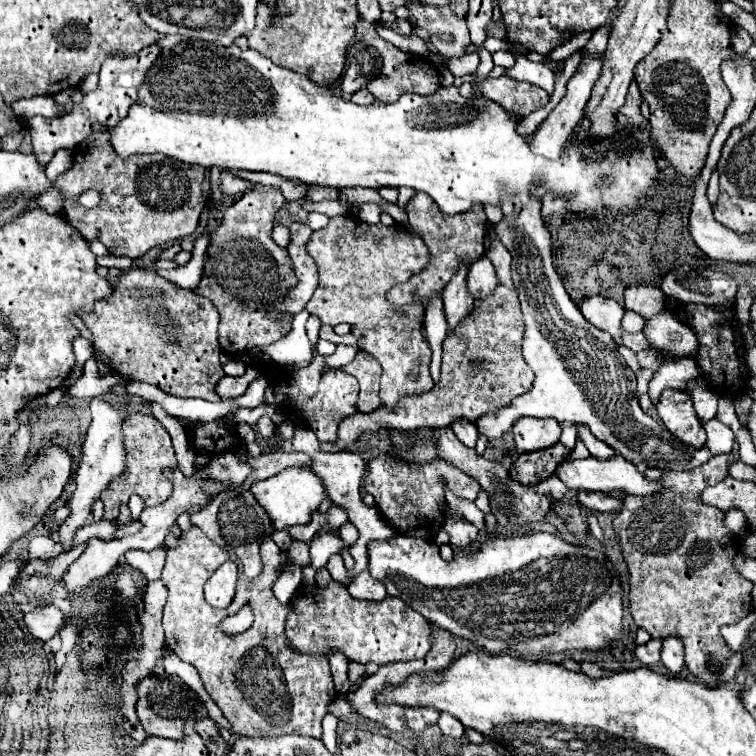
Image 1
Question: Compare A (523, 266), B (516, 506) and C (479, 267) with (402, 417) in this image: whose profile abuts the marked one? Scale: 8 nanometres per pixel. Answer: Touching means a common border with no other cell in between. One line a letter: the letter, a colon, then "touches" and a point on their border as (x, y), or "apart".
A: touches (523, 358)
B: touches (442, 426)
C: touches (488, 294)

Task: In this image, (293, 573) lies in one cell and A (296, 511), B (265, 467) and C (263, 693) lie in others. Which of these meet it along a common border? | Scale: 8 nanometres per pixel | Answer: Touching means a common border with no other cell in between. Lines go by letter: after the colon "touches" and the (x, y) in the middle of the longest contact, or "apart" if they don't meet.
A: apart
B: apart
C: touches (274, 594)

